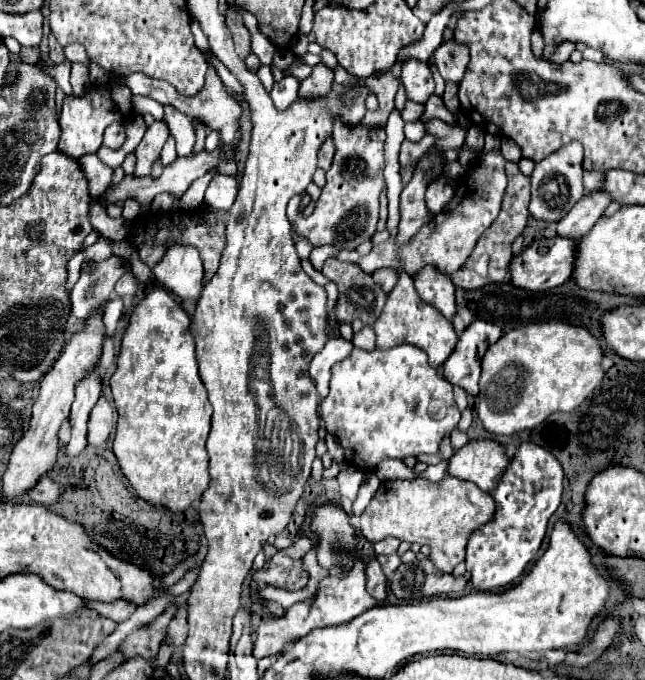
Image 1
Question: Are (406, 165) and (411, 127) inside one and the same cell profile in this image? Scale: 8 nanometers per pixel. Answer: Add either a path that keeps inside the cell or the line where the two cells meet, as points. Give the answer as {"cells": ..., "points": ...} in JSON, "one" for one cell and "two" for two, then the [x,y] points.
{"cells":"two","points":[[405,139],[408,139],[412,142],[419,142],[425,135]]}

